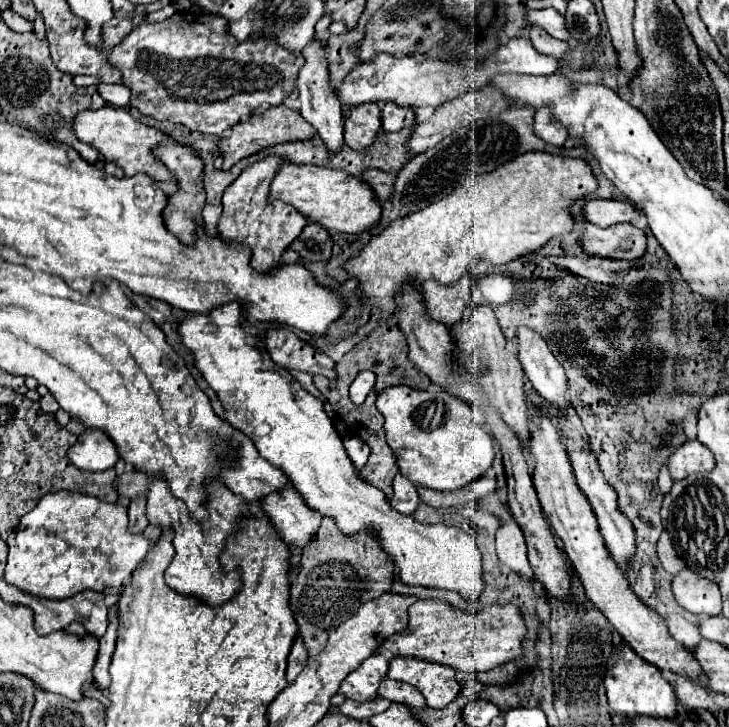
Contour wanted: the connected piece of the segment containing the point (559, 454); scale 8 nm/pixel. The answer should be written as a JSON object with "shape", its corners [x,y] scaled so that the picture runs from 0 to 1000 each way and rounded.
{"shape":[[[746,572],[738,583],[727,580],[724,619],[727,619],[727,633],[733,641],[730,663],[733,663],[743,704],[752,713],[760,735],[771,743],[776,765],[787,776],[809,828],[818,831],[818,836],[834,850],[834,856],[845,864],[845,869],[856,878],[856,883],[872,900],[878,900],[886,911],[894,911],[905,922],[922,922],[922,924],[938,927],[949,935],[957,935],[963,944],[968,944],[968,935],[960,930],[960,916],[955,913],[952,902],[941,897],[938,889],[930,886],[919,875],[911,850],[900,847],[892,836],[886,836],[875,825],[861,798],[850,792],[850,781],[840,776],[840,768],[834,765],[834,757],[829,754],[829,743],[823,743],[818,710],[809,699],[809,691],[804,688],[804,682],[798,680],[798,674],[793,671],[787,660],[787,649],[785,649],[776,616],[771,611],[768,594],[763,591],[763,586],[757,583],[752,572]]]}

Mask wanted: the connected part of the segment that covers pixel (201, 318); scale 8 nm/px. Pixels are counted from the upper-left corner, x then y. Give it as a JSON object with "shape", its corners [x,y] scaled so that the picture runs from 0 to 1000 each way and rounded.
{"shape":[[[324,415],[296,421],[283,432],[241,426],[239,437],[244,440],[244,462],[266,487],[272,512],[299,542],[310,578],[343,600],[357,627],[384,641],[406,669],[390,669],[359,685],[359,702],[390,746],[417,754],[431,740],[442,710],[455,710],[472,735],[510,724],[532,765],[540,768],[551,801],[628,812],[647,828],[658,823],[661,779],[650,743],[631,726],[571,721],[565,710],[543,704],[521,671],[499,666],[442,553],[422,542],[392,506],[376,501],[354,465],[332,454]]]}

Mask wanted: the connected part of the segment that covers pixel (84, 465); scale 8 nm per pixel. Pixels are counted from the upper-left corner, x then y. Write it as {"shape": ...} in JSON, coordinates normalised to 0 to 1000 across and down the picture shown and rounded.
{"shape":[[[112,594],[107,608],[93,619],[93,630],[110,646],[123,649],[151,646],[162,635],[159,616],[154,605],[143,600],[143,594]]]}

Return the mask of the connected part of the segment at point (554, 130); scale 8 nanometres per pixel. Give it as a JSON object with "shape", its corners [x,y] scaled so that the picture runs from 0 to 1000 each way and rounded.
{"shape":[[[746,149],[741,154],[735,154],[735,160],[733,160],[733,182],[749,198],[757,198],[757,201],[774,201],[774,195],[779,190],[776,176],[771,171],[763,171],[763,165],[757,165],[757,160],[752,160],[752,154],[746,154]]]}

